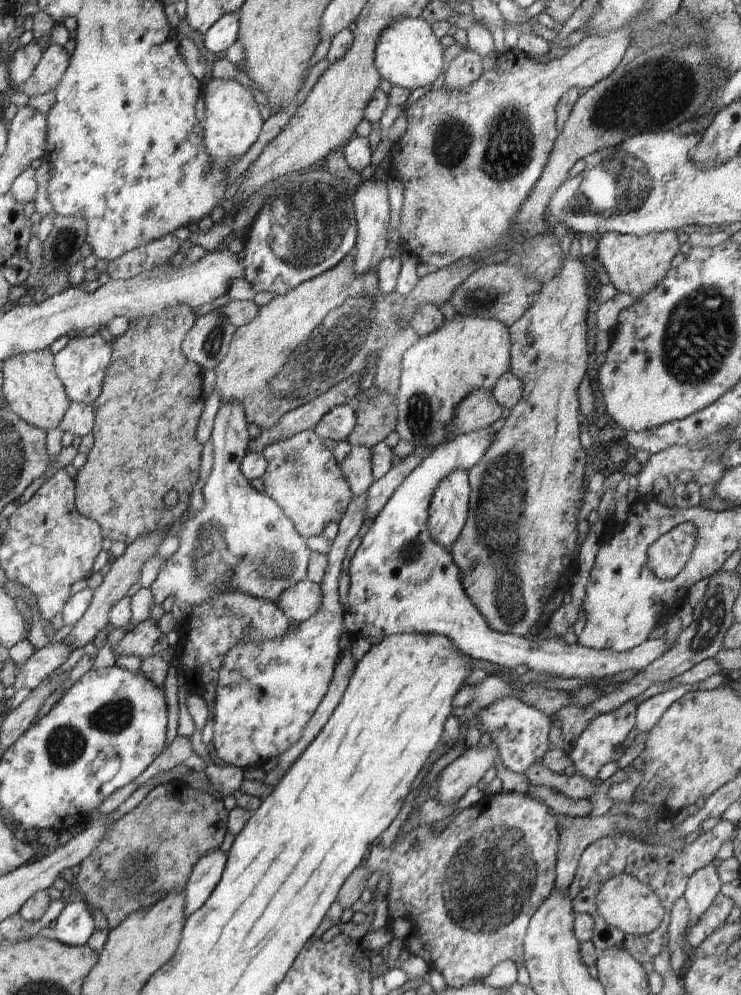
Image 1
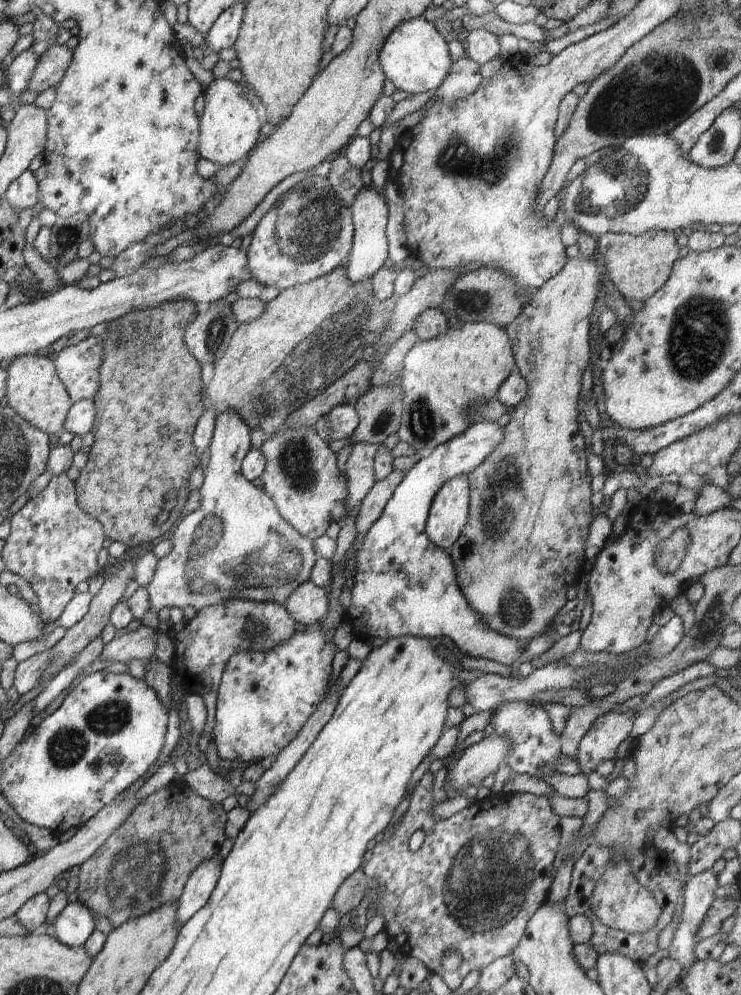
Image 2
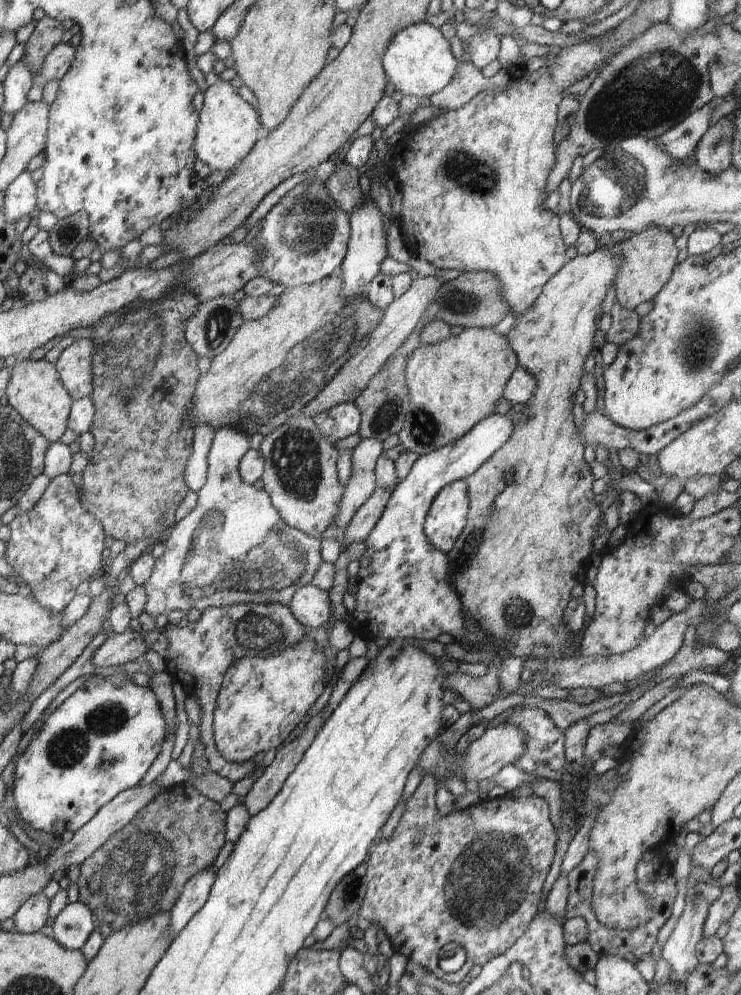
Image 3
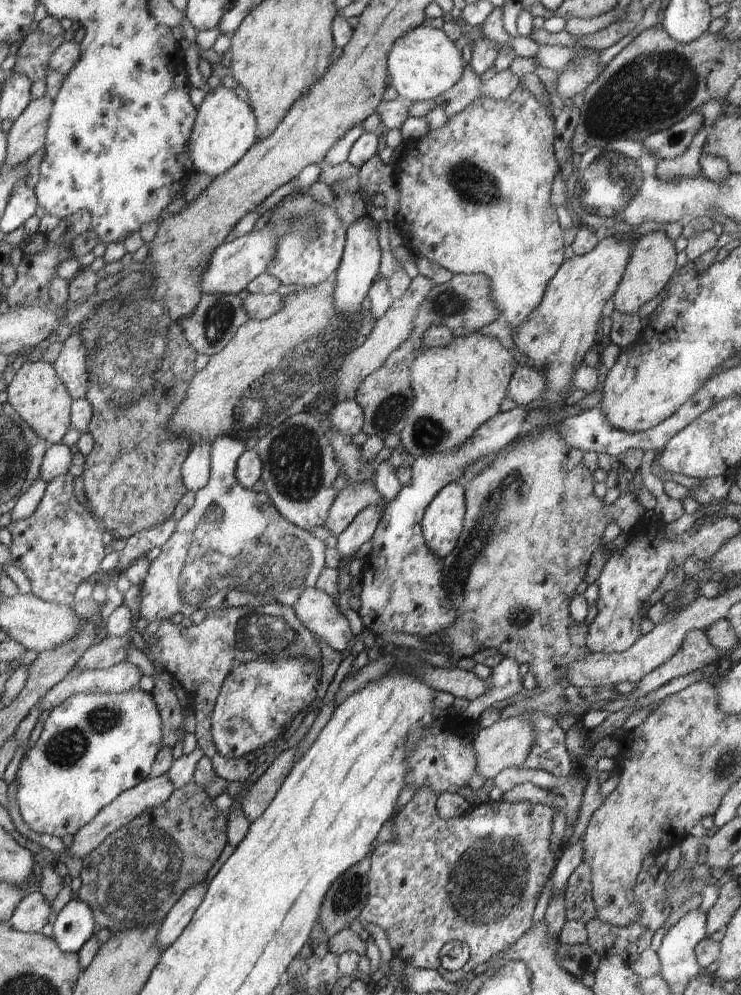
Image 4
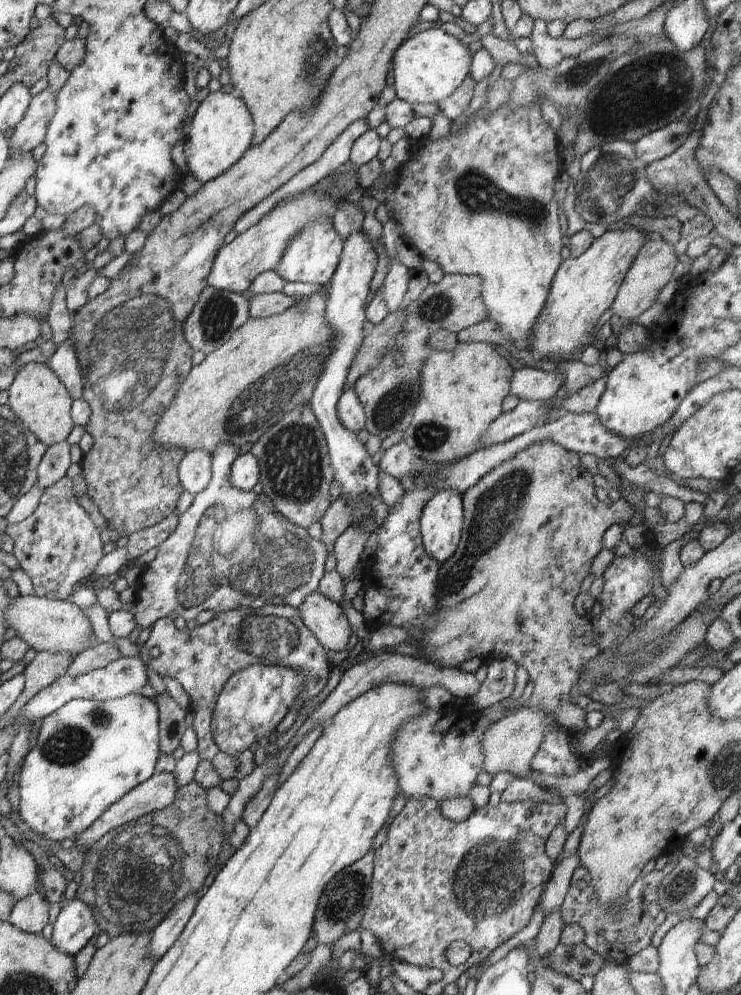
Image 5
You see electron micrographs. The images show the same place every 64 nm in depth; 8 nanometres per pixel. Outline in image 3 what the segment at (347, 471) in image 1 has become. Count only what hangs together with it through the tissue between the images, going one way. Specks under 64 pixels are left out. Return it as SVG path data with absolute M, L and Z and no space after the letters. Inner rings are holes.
M374 438L361 440L354 448L351 458L351 476L348 484L344 487L344 494L340 498L334 526L343 531L358 508L374 494L376 490L375 464L378 457L383 454L383 442Z

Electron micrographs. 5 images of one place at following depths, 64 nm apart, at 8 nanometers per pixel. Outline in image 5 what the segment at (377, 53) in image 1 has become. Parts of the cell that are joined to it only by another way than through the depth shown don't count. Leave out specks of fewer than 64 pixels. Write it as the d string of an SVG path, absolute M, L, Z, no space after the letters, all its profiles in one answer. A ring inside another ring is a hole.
M441 29L416 32L396 48L390 68L390 77L396 96L411 104L438 103L450 96L470 74L472 51Z

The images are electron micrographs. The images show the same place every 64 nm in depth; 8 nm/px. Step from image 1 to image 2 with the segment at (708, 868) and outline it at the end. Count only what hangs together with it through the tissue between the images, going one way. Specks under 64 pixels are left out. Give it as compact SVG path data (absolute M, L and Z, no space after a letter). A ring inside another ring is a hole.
M711 870L700 872L689 877L683 886L683 911L675 930L672 944L667 948L669 957L678 962L681 968L688 968L697 958L694 948L697 943L696 932L702 924L714 900L714 892L718 890L718 878Z

